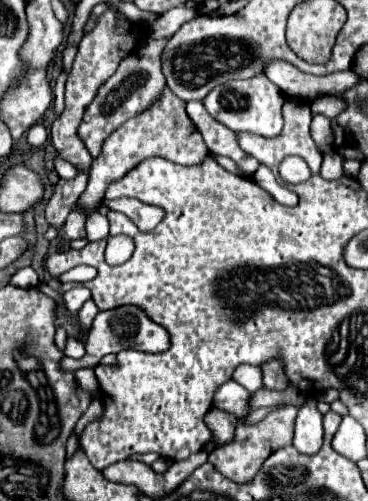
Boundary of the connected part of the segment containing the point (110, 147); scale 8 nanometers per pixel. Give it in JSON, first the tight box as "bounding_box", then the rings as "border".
{"bounding_box":[79,86,207,208],"border":[[[167,86],[163,88],[159,98],[161,100],[155,100],[155,104],[151,104],[151,108],[143,110],[139,116],[121,124],[119,130],[115,130],[103,142],[99,158],[95,158],[89,168],[89,184],[87,184],[85,194],[79,198],[79,204],[87,206],[87,208],[95,208],[99,204],[99,200],[103,200],[107,184],[111,180],[123,178],[131,168],[135,168],[145,158],[161,156],[175,164],[193,166],[193,164],[199,164],[207,156],[207,146],[203,144],[203,138],[199,136],[197,128],[191,124],[187,112],[185,112],[185,102],[179,100]]]}

